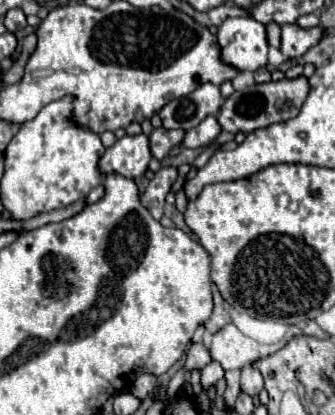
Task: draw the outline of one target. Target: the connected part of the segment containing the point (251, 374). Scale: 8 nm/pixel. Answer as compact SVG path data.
M247 366L241 370L241 390L249 396L257 396L263 390L263 376L259 370Z

